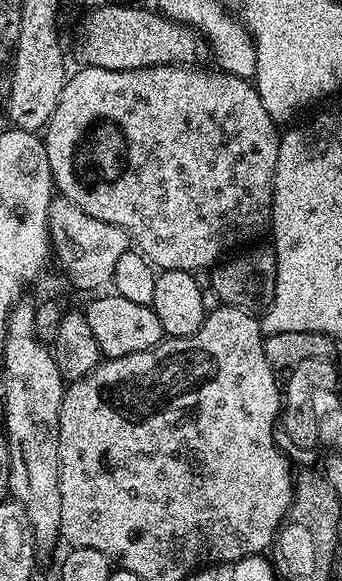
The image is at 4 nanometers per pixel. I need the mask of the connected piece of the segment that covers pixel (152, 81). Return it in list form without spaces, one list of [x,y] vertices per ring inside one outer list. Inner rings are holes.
[[[83,65],[78,69],[80,71],[76,75],[74,72],[68,78],[65,89],[61,89],[61,101],[57,101],[57,109],[53,109],[53,117],[45,128],[51,180],[55,183],[55,191],[62,198],[73,201],[73,205],[85,209],[89,217],[97,217],[97,221],[109,221],[109,225],[120,227],[139,254],[159,271],[199,273],[202,267],[214,268],[228,253],[258,240],[255,238],[262,231],[264,234],[268,230],[281,131],[280,128],[275,128],[278,127],[276,120],[269,117],[265,105],[261,105],[259,88],[254,82],[233,77],[218,69],[199,71],[203,69],[195,65],[147,67],[128,71]]]

